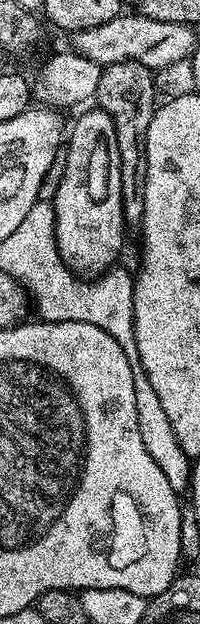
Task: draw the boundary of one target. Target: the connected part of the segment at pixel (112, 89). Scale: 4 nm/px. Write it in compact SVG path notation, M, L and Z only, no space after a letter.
M116 62L104 67L99 76L95 102L100 109L109 113L115 124L125 221L130 227L140 227L143 214L141 197L147 180L147 128L151 128L153 111L159 102L159 93L154 86L154 71L138 62Z

